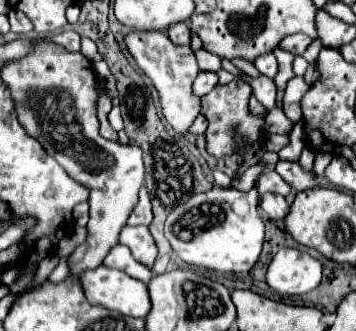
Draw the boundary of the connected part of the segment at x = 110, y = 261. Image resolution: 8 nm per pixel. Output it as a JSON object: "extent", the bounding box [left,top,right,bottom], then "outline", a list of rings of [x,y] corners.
{"extent":[104,244,152,282],"outline":[[[118,244],[110,250],[110,254],[104,258],[104,266],[108,268],[118,268],[122,272],[126,272],[128,276],[136,278],[136,280],[142,280],[142,282],[148,282],[152,278],[152,272],[150,268],[146,268],[144,264],[136,262],[134,256],[130,254],[130,250],[124,246],[124,244]]]}

